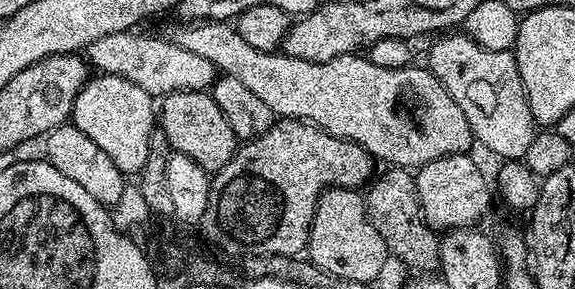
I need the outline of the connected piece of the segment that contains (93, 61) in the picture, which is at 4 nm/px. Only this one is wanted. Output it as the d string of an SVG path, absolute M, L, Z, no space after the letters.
M139 30L105 34L85 49L85 59L92 69L109 76L120 76L133 86L141 86L152 98L162 98L171 92L206 92L217 79L217 69L209 58L192 54L185 46L162 40L159 36L142 36Z

